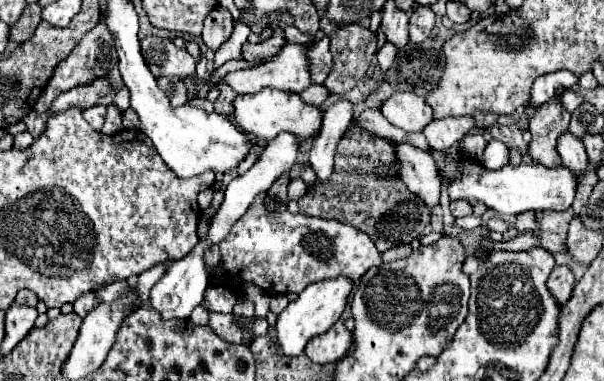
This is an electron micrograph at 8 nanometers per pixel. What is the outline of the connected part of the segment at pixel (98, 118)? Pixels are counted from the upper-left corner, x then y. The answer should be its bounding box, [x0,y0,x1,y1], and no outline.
[84,105,106,129]

